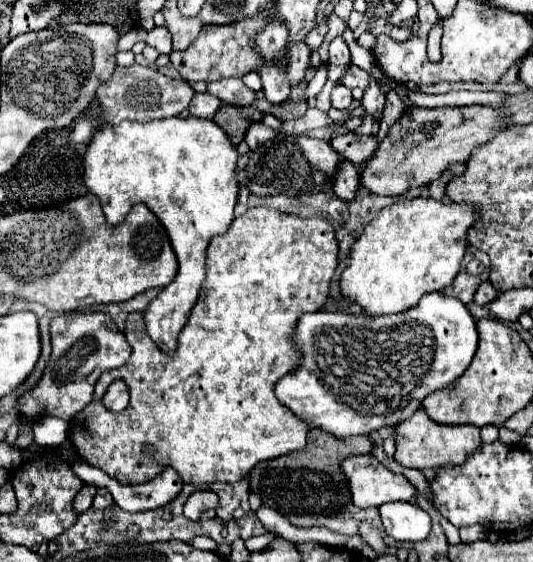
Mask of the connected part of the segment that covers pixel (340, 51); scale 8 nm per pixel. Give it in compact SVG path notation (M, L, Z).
M336 37L332 43L330 43L330 59L328 59L332 65L330 65L330 73L328 73L328 79L336 81L342 77L342 71L348 67L350 63L350 49L346 45L346 41L342 37Z

